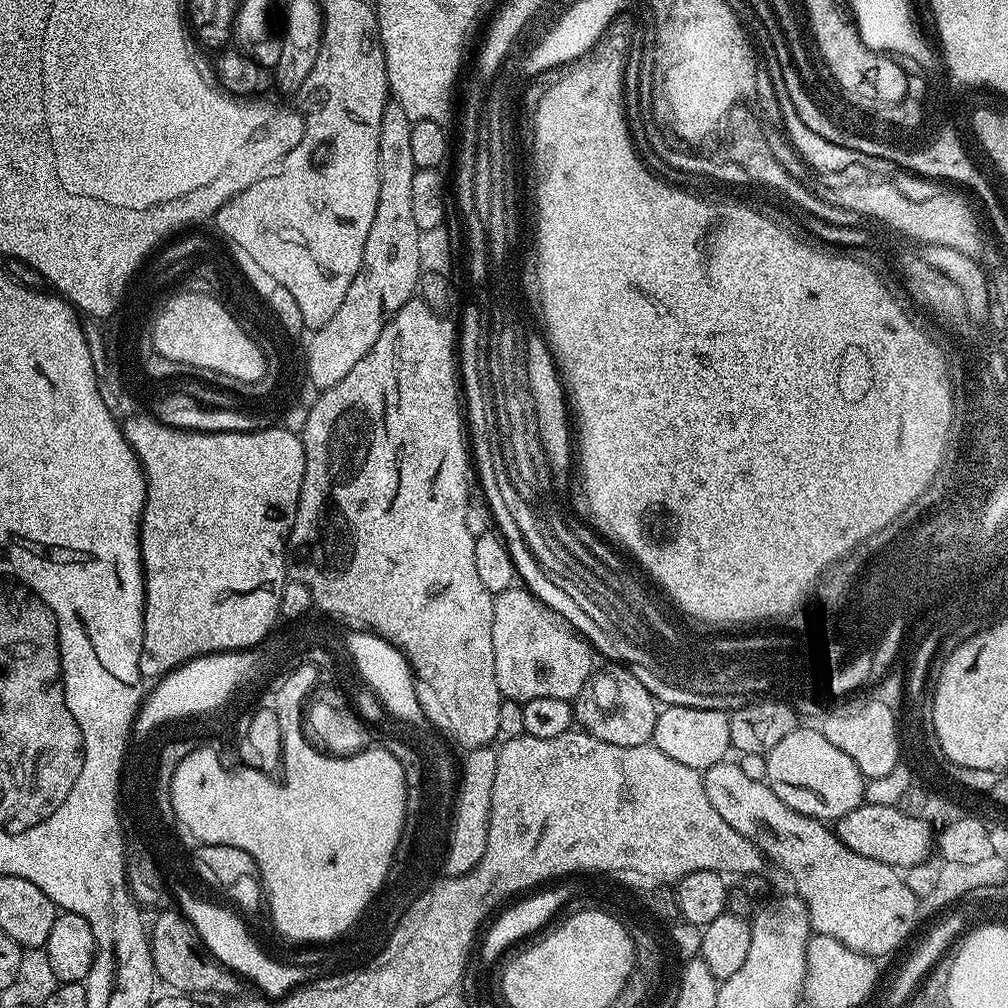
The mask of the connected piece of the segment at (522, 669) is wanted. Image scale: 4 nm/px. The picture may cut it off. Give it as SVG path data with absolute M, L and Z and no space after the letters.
M513 586L499 593L494 599L494 674L498 678L498 690L505 701L533 700L534 698L562 698L575 701L582 686L594 675L592 656L594 649L570 623L569 617L560 616L546 606L533 592L523 586Z

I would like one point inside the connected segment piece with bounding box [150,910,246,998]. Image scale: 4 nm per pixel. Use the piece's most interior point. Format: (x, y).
(180, 957)

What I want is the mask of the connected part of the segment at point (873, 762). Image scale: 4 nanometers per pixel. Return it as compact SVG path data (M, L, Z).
M849 699L847 702L840 702L831 711L824 713L819 721L818 730L826 738L826 742L834 742L842 754L850 754L858 766L858 770L868 780L882 778L882 774L890 774L896 765L902 760L902 737L898 731L897 713L893 711L891 703L883 704L880 700L854 700Z

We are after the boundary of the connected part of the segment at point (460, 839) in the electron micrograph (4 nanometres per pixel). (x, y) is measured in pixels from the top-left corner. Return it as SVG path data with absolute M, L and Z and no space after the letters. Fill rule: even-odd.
M473 748L464 760L464 773L458 776L458 791L455 793L454 807L451 810L450 831L447 833L447 847L442 857L444 876L461 876L482 858L486 850L486 834L490 826L490 798L494 790L494 773L498 770L497 749Z

